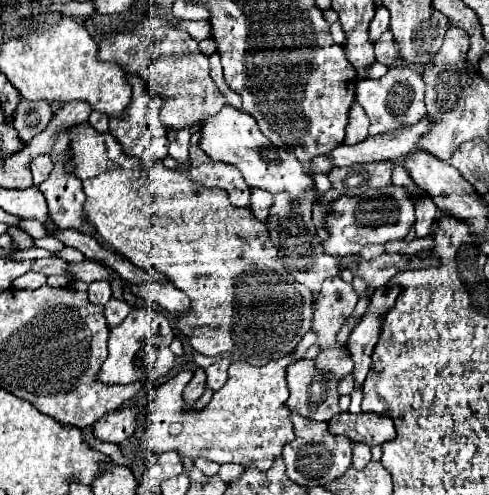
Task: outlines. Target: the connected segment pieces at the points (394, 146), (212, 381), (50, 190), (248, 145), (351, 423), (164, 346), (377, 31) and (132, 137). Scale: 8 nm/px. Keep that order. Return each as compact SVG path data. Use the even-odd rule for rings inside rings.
M431 118L419 120L419 124L411 124L407 128L399 128L399 132L389 132L383 136L369 136L355 146L339 144L329 156L335 166L377 162L377 160L399 160L409 152L417 150L417 142L431 130Z
M223 358L223 360L215 362L215 364L211 364L209 368L205 368L205 372L207 372L207 386L213 392L219 390L227 382L227 368L229 368L229 364L231 364L231 360Z
M57 132L55 144L49 154L53 160L53 170L47 176L47 180L39 186L39 190L47 198L49 216L57 228L81 230L81 224L85 220L83 212L85 194L81 190L81 180L75 178L75 174L65 172L67 146L69 146L69 136L65 132Z
M225 104L221 108L221 112L217 112L215 116L203 118L199 134L201 134L201 140L199 140L201 150L207 156L211 156L213 160L237 166L241 170L245 182L251 188L263 188L263 190L269 190L273 194L287 190L291 194L291 200L297 202L299 198L303 198L303 194L309 188L315 186L313 178L303 172L303 164L299 160L295 160L293 154L283 152L281 148L275 148L263 136L259 126L255 124L255 118L251 114L239 110L239 108Z
M341 412L335 420L329 420L331 434L343 434L351 442L365 442L367 446L383 444L385 440L395 438L393 420L389 416L375 416L373 412Z
M135 306L129 316L111 330L109 356L101 366L99 380L105 384L129 384L135 380L145 380L145 384L151 384L153 380L165 376L175 362L175 354L169 350L173 336L173 328L163 312Z
M379 6L375 10L375 18L373 18L371 26L369 26L369 40L375 44L387 28L389 28L389 12L387 12L387 8Z
M125 74L125 80L133 86L133 96L131 96L131 104L129 108L125 110L125 116L123 118L111 118L109 120L109 132L121 142L123 150L129 154L129 156L137 156L143 164L143 168L151 168L155 164L155 160L159 158L165 158L167 156L167 128L163 128L163 122L159 118L161 114L161 104L163 104L163 98L161 96L151 96L147 92L147 84L143 84L143 80L139 80L139 76L135 74Z

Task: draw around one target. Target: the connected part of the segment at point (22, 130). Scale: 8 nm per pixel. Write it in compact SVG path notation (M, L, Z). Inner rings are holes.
M21 98L15 110L13 124L21 138L33 138L39 132L43 132L43 128L47 128L49 120L51 120L51 110L45 100L31 102Z

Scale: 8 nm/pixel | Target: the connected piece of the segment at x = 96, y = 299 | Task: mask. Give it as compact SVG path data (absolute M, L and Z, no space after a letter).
M96 281L88 284L87 295L93 304L107 304L111 298L111 287L108 281Z

